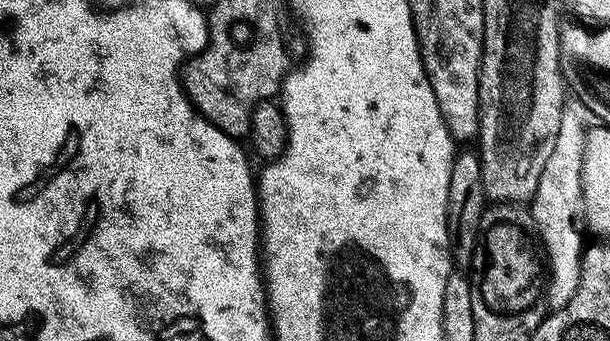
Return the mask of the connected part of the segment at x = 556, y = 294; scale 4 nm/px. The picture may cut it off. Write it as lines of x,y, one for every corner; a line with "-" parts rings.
565,113
554,156
550,156
550,161
546,163
546,172
542,172
542,184
538,184
536,197
530,203
532,215
540,229
540,238
544,241
546,262
550,267
550,277
546,282
546,306
552,312
559,312
566,308
566,304
570,304
570,300
574,300
574,292
578,292
580,278
584,275
582,260
586,241
584,242
585,231
582,229
582,219
585,217
582,176
586,125
584,126
585,115
580,114

